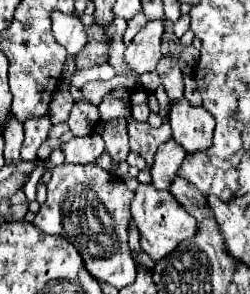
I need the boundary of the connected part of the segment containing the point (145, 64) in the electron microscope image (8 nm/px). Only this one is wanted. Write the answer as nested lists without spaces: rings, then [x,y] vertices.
[[[148,21],[144,29],[138,31],[138,35],[132,39],[132,43],[124,51],[126,65],[136,73],[150,73],[156,69],[156,63],[160,61],[160,37],[164,31],[162,21]]]

